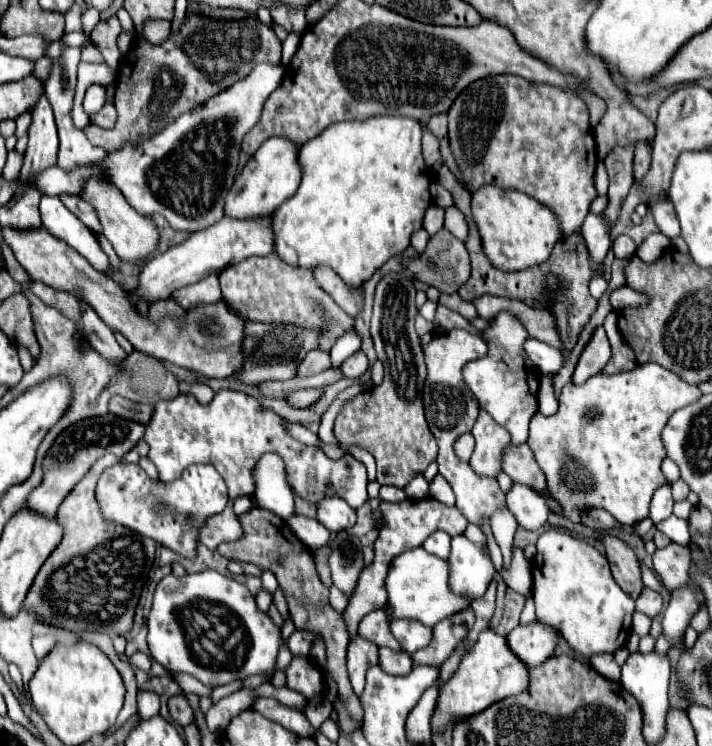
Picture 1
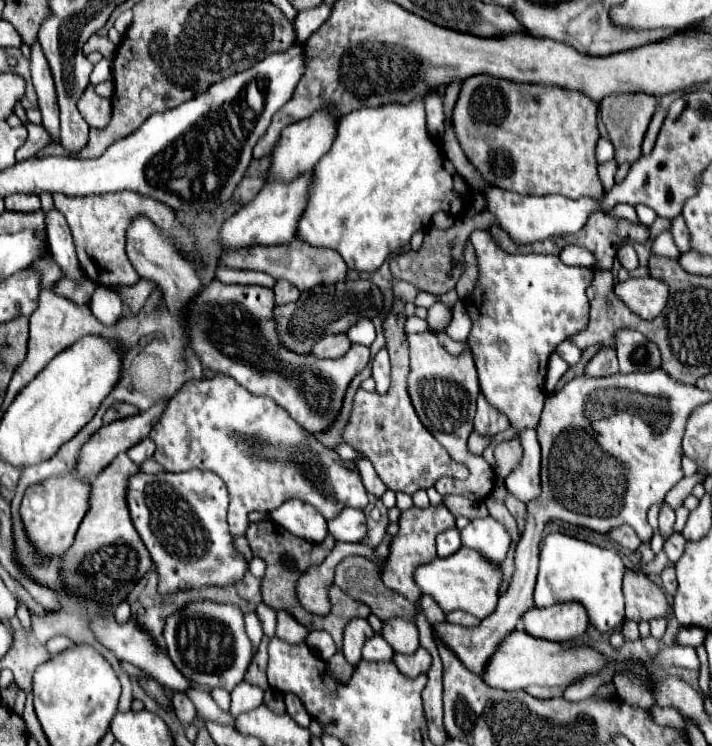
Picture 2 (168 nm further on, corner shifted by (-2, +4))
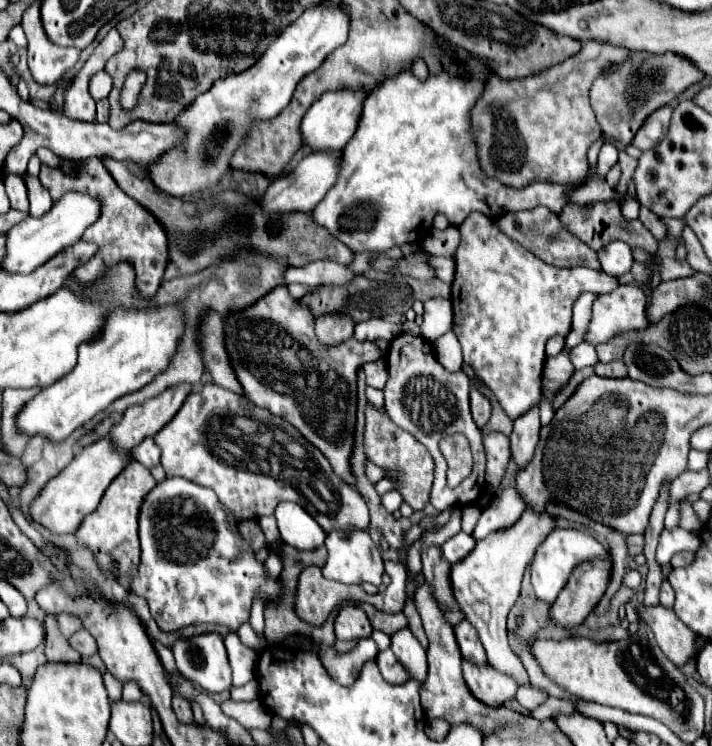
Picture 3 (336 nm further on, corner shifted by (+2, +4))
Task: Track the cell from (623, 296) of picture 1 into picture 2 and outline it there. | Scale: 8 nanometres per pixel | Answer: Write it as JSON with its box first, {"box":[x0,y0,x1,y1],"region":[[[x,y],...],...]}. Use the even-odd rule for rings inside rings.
{"box":[614,278,670,320],"region":[[[630,278],[626,282],[618,282],[614,292],[620,294],[624,304],[644,320],[660,316],[670,294],[668,284],[654,278]]]}

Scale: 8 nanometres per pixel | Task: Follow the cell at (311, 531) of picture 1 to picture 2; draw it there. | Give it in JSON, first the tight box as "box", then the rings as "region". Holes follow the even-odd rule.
{"box":[296,542,386,618],"region":[[[336,542],[334,550],[320,566],[310,567],[307,572],[300,576],[300,586],[296,586],[296,594],[298,594],[300,606],[304,606],[304,610],[308,610],[310,614],[322,616],[322,618],[330,614],[328,588],[334,582],[335,568],[344,558],[348,558],[352,554],[358,554],[358,556],[370,560],[378,568],[378,574],[382,576],[386,560],[380,558],[374,548],[364,546],[364,544],[340,544],[340,542]]]}

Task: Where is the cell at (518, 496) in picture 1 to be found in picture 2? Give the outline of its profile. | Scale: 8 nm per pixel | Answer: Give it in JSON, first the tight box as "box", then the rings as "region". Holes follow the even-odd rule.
{"box":[504,430,540,502],"region":[[[522,430],[518,438],[522,442],[524,456],[504,484],[518,500],[530,502],[540,496],[540,444],[536,430]]]}

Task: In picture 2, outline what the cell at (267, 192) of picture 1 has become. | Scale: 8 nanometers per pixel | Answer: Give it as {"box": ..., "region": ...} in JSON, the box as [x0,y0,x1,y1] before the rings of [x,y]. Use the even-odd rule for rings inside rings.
{"box":[268,110,340,182],"region":[[[318,110],[314,116],[286,126],[282,130],[282,138],[272,154],[272,168],[270,168],[268,182],[274,182],[274,180],[290,182],[296,178],[296,174],[300,176],[304,172],[312,172],[316,162],[330,150],[330,146],[336,138],[338,122],[340,122],[340,114],[328,114],[328,110]]]}

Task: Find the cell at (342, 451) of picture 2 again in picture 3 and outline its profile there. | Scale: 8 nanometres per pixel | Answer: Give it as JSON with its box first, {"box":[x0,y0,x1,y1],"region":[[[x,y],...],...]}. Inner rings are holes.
{"box":[364,460,386,484],"region":[[[366,460],[364,462],[364,466],[366,466],[366,476],[368,476],[368,480],[374,484],[374,482],[378,482],[378,480],[382,480],[384,476],[386,476],[386,472],[382,470],[382,468],[378,468],[374,462],[370,462],[370,460]]]}

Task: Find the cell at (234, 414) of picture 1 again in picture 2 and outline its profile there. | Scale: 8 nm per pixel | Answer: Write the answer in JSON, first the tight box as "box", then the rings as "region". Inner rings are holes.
{"box":[150,374,368,536],"region":[[[216,374],[210,380],[192,380],[168,400],[168,406],[160,422],[152,428],[150,438],[156,442],[154,460],[168,472],[184,472],[190,468],[206,468],[220,476],[230,488],[228,524],[234,536],[242,536],[250,524],[250,512],[272,512],[280,502],[298,498],[312,504],[326,520],[336,518],[344,506],[364,510],[368,506],[368,494],[360,480],[358,470],[348,470],[342,464],[332,464],[332,450],[318,442],[308,430],[304,430],[288,412],[272,398],[254,396],[238,386],[226,374]]]}

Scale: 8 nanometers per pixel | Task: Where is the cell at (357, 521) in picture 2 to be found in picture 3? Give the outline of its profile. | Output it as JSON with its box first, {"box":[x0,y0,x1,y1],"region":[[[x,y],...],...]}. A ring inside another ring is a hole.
{"box":[322,528,384,586],"region":[[[352,528],[348,532],[334,530],[326,536],[326,548],[328,548],[328,562],[322,568],[326,578],[338,580],[344,584],[362,584],[362,582],[370,582],[374,586],[382,584],[382,574],[384,574],[382,556],[366,530],[362,528]]]}

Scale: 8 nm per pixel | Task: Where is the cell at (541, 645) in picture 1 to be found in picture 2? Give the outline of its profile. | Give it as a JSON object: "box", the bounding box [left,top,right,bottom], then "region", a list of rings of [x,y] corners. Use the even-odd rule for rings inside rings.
{"box":[524,602,588,642],"region":[[[562,602],[548,608],[534,608],[524,614],[526,632],[550,642],[568,642],[588,628],[588,614],[580,602]]]}

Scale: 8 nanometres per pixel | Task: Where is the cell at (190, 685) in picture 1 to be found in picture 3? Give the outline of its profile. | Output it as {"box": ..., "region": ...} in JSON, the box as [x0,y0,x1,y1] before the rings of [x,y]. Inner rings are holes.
{"box":[220,700,272,730],"region":[[[226,700],[226,702],[220,704],[220,708],[226,716],[234,718],[244,728],[262,728],[262,730],[266,730],[272,722],[270,710],[260,700],[252,700],[252,702]]]}

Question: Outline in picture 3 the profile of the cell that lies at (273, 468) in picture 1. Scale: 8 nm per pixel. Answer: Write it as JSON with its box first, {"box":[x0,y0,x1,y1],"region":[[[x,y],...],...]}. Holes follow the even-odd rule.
{"box":[274,502,326,550],"region":[[[280,502],[274,512],[278,530],[284,542],[298,550],[316,550],[324,544],[326,532],[320,530],[318,522],[296,502]]]}

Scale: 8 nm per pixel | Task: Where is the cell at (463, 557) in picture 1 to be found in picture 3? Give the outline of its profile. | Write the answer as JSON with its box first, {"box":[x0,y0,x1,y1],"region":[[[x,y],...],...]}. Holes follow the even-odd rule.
{"box":[472,488,526,540],"region":[[[506,488],[482,512],[472,536],[476,540],[480,540],[480,538],[486,538],[488,534],[492,534],[496,530],[506,530],[520,520],[524,510],[526,510],[526,506],[524,506],[522,498],[518,498],[516,488]]]}

